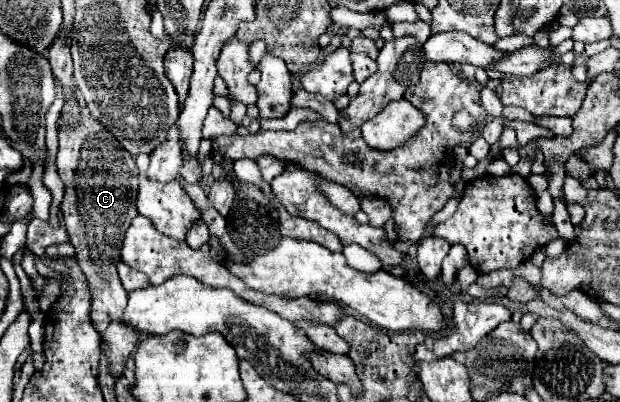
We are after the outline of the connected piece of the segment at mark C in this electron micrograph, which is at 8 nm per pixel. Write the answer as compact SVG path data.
M72 98L64 106L64 114L80 114L84 122L78 126L64 126L60 132L58 146L58 176L66 184L66 194L60 204L64 214L64 226L70 236L70 244L76 250L76 260L90 284L92 292L92 308L90 322L108 344L108 372L114 380L124 374L126 360L134 352L138 344L138 332L128 326L124 318L124 308L128 300L128 292L124 290L116 266L120 262L120 246L124 242L124 234L136 210L136 194L138 194L138 168L134 156L128 154L118 142L108 136L108 130L96 122L86 108Z

